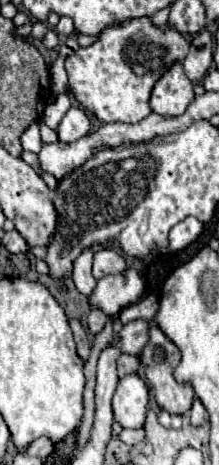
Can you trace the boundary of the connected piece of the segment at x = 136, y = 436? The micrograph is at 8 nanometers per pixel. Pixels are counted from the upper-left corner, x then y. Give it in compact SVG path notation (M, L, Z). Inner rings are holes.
M136 428L136 430L124 430L124 432L120 434L120 440L134 446L134 444L140 444L140 442L144 440L144 436L146 436L144 428Z

